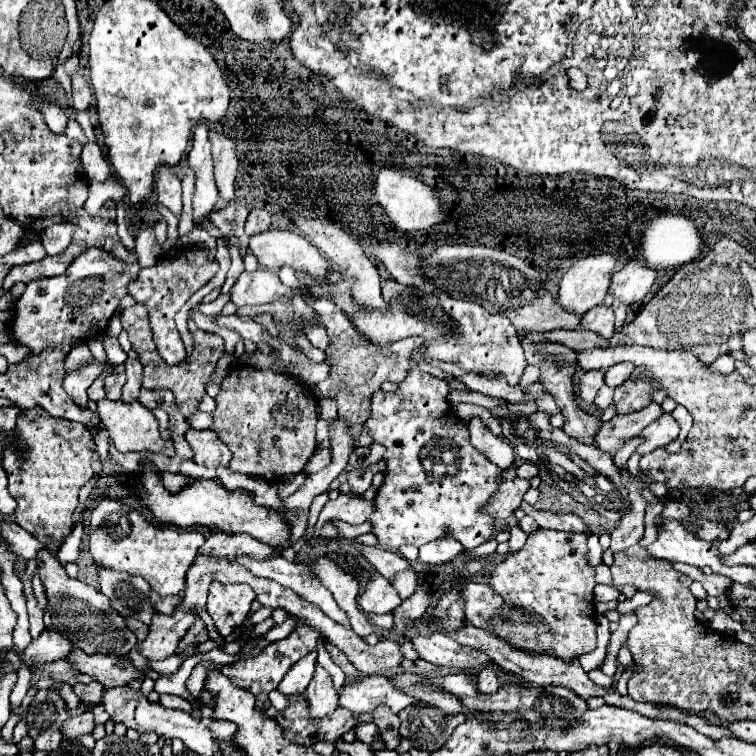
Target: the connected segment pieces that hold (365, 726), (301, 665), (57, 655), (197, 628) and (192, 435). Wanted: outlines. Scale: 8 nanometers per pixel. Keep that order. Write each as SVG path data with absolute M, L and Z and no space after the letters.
M354 714L354 720L356 724L356 737L360 737L362 741L366 741L370 747L374 745L374 739L378 737L378 727L374 723L361 723L358 721L359 715Z
M316 651L308 653L306 657L302 657L300 661L294 663L294 667L286 673L282 683L278 685L278 691L284 695L304 693L310 679L314 677L314 669L316 669Z
M44 629L42 635L26 647L22 657L24 657L24 663L30 661L36 665L46 665L46 663L66 659L66 655L70 653L72 653L72 641L66 635L62 635L60 631Z
M196 619L194 621L194 625L186 631L186 635L179 642L178 647L175 654L179 655L183 653L184 649L192 643L192 641L196 641L196 643L202 643L202 641L206 641L208 639L208 631L204 629L204 621L202 619Z
M188 429L184 439L190 443L194 449L194 461L204 467L226 467L230 461L230 449L220 443L218 435L212 429Z

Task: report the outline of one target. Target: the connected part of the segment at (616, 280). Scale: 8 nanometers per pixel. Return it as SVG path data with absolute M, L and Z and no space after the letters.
M632 259L620 271L616 271L616 275L612 275L610 293L628 305L642 303L650 293L656 277L658 271L646 267L644 259Z

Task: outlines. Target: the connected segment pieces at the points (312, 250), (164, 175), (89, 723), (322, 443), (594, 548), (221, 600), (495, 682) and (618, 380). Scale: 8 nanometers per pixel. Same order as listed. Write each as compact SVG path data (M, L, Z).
M268 229L260 235L252 235L250 251L256 255L258 263L270 271L280 269L282 265L308 271L316 277L324 277L330 271L330 265L320 251L306 237L292 231Z
M168 165L158 167L158 181L156 181L158 201L166 205L172 213L180 215L182 199L180 199L180 179L170 171Z
M84 711L82 715L74 715L62 725L64 737L80 737L84 733L92 733L92 729L94 729L94 713L92 711Z
M318 419L316 423L316 441L319 448L331 448L329 437L329 423L323 419Z
M590 534L587 538L588 555L586 558L590 561L590 564L594 567L598 566L602 562L602 547L599 543L599 536L597 534Z
M212 583L206 611L214 619L218 633L222 637L228 637L234 631L234 627L244 623L252 601L254 601L254 591L246 583L244 585Z
M494 665L482 667L478 671L478 685L480 685L482 693L496 693L498 687L500 687L500 673L498 673L498 669Z
M618 363L618 365L612 365L612 367L606 371L606 385L610 385L610 387L622 385L622 383L630 377L632 371L634 371L632 363Z

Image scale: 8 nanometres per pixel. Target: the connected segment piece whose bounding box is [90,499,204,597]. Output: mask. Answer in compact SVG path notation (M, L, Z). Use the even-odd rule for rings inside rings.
M104 499L90 517L90 553L98 567L108 567L116 571L126 571L130 575L140 575L146 579L152 591L160 597L180 595L186 583L186 571L198 555L198 547L204 545L204 535L194 529L174 529L174 527L156 527L148 523L136 509L130 509L114 499Z

